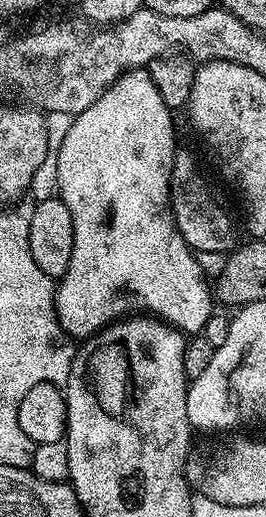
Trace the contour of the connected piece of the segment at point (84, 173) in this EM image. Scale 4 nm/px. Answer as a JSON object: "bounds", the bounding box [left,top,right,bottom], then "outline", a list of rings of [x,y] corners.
{"bounds":[53,70,213,341],"outline":[[[130,70],[123,73],[118,80],[113,82],[104,93],[88,109],[70,121],[67,133],[63,136],[63,141],[58,141],[57,151],[53,156],[53,164],[55,160],[55,180],[59,183],[59,192],[57,192],[58,199],[65,202],[65,206],[69,206],[69,214],[73,218],[73,258],[69,258],[69,266],[65,270],[63,276],[58,277],[57,287],[55,289],[55,313],[59,319],[59,325],[64,328],[68,336],[74,338],[76,341],[86,338],[94,337],[95,333],[101,331],[102,328],[106,328],[109,324],[114,324],[115,321],[124,319],[132,314],[146,314],[154,316],[157,320],[163,320],[167,324],[171,324],[174,328],[179,329],[184,334],[199,334],[202,333],[205,322],[209,322],[209,318],[213,315],[213,308],[211,308],[211,296],[213,300],[213,288],[207,279],[207,275],[201,270],[201,266],[197,266],[197,258],[192,248],[185,242],[185,238],[181,238],[181,230],[177,230],[177,222],[173,218],[171,213],[171,171],[175,165],[175,153],[177,151],[177,145],[175,145],[175,124],[171,121],[173,116],[172,109],[165,106],[165,102],[161,98],[161,94],[157,92],[157,86],[153,82],[153,78],[145,70]]]}

